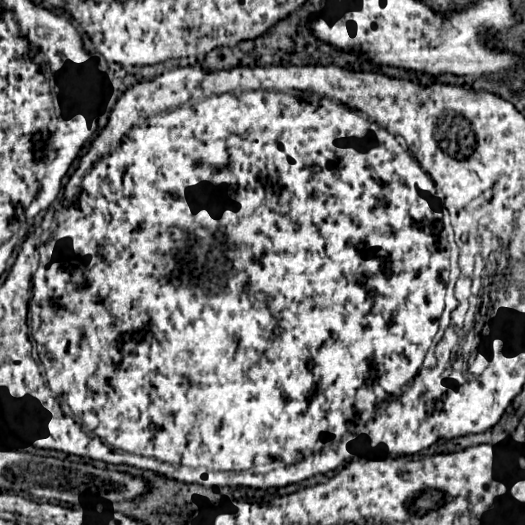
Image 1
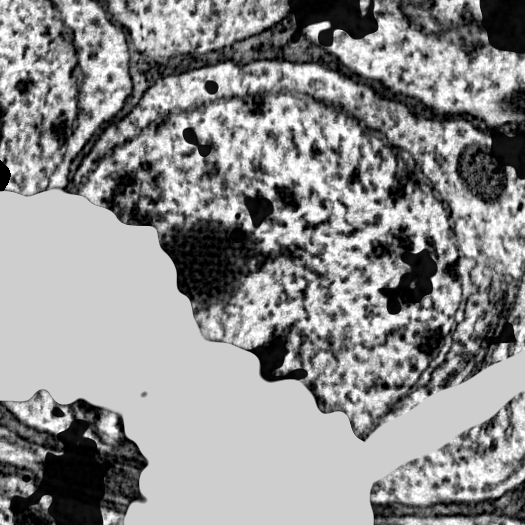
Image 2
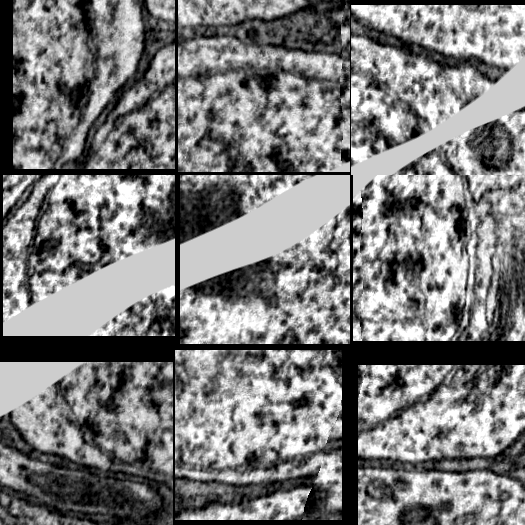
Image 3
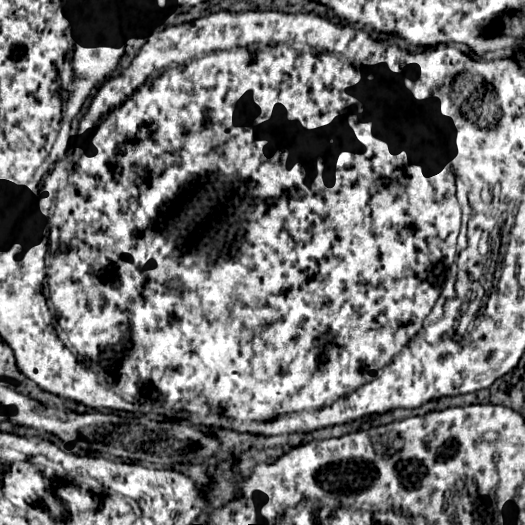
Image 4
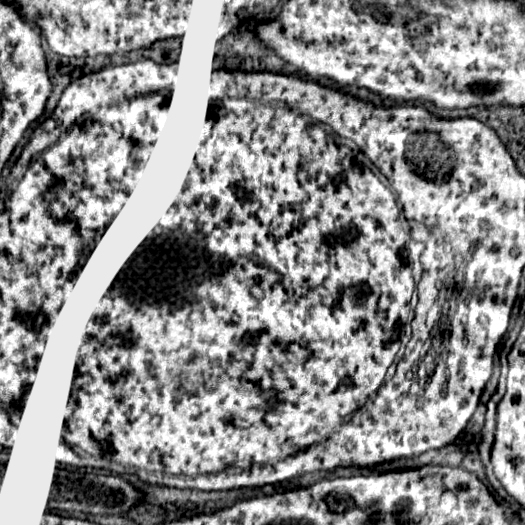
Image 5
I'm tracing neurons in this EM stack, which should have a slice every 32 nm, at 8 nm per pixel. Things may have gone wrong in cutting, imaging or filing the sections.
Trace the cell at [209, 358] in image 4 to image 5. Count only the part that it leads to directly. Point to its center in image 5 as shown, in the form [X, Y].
[212, 294]

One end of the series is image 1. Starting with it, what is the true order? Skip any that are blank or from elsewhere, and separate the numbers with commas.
1, 3, 5, 2, 4

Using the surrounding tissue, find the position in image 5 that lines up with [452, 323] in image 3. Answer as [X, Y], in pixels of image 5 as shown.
[397, 340]

